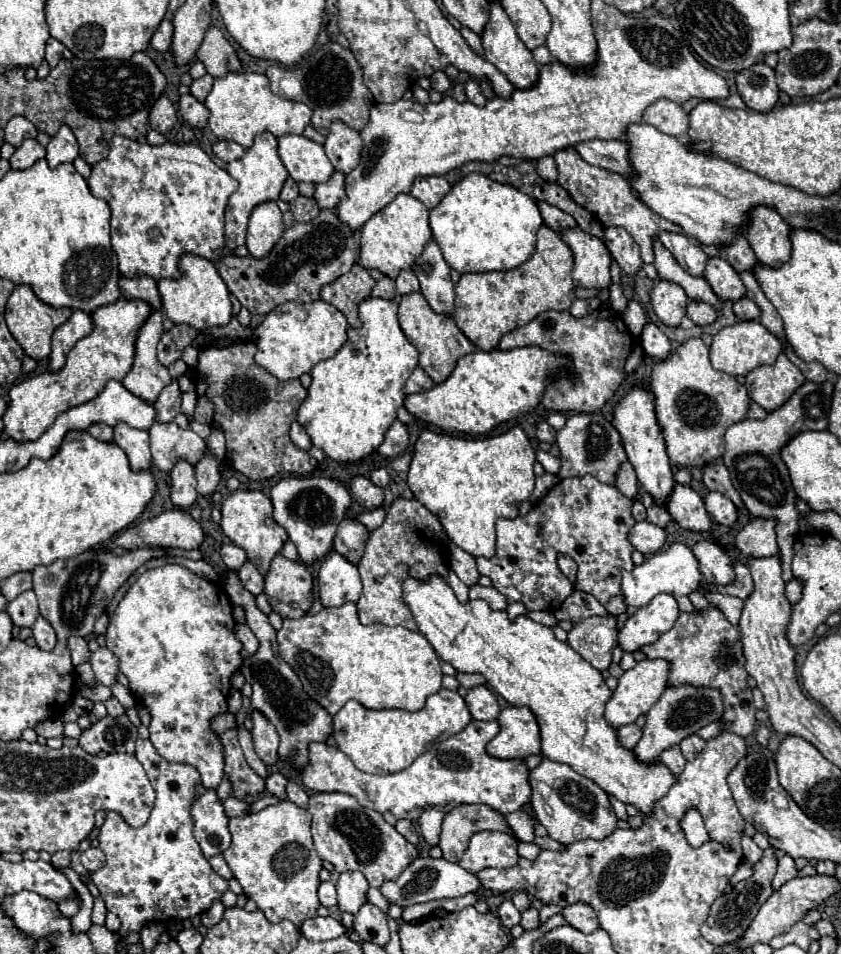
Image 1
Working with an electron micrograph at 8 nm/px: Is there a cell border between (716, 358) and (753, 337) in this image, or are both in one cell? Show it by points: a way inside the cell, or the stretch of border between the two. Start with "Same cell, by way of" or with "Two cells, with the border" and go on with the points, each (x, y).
Same cell, by way of (745, 330)

